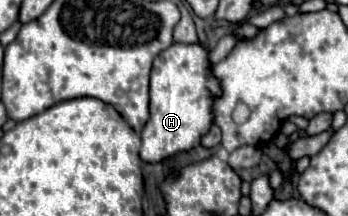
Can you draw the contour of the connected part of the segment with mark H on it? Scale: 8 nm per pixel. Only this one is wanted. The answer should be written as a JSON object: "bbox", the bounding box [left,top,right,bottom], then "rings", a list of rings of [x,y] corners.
{"bbox":[141,44,219,162],"rings":[[[173,44],[155,58],[149,84],[149,120],[141,132],[141,158],[145,162],[161,162],[199,144],[201,136],[213,124],[211,90],[219,90],[219,86],[211,78],[207,50],[203,46]]]}

